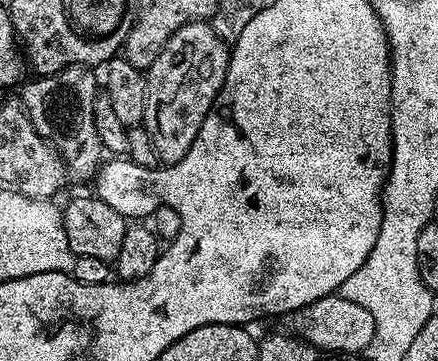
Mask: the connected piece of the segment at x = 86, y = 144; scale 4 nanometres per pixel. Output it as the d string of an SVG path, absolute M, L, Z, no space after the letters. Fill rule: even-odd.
M69 66L55 74L35 77L35 82L27 81L20 90L22 107L30 123L38 135L57 150L67 175L78 182L93 179L104 158L102 141L94 127L94 95L100 90L99 79L97 82L94 74L89 66Z

